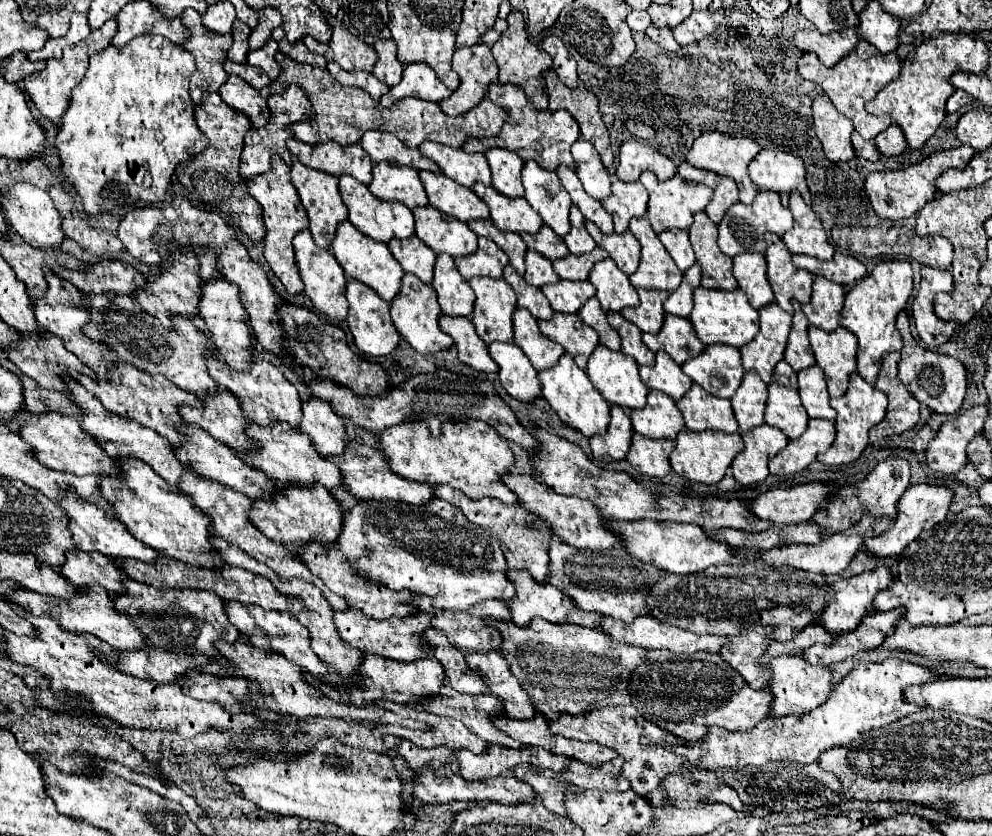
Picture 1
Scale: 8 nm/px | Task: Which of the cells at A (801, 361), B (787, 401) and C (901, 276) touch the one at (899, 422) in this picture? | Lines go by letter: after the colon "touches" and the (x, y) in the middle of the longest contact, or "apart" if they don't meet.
A: apart
B: apart
C: touches (880, 363)

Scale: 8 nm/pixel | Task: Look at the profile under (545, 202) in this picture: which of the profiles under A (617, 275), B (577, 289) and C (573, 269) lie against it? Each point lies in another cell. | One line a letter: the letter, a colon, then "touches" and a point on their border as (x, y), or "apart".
A: apart
B: apart
C: apart

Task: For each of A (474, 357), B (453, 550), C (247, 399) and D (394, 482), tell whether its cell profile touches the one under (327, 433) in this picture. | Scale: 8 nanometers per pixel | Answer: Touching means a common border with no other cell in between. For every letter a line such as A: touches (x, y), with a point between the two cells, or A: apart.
A: apart
B: apart
C: touches (301, 412)
D: touches (341, 452)

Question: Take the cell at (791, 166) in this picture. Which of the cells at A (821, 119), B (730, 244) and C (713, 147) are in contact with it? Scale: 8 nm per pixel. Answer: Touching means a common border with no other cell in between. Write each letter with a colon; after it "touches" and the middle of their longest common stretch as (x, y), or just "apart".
A: apart
B: touches (778, 194)
C: touches (748, 171)

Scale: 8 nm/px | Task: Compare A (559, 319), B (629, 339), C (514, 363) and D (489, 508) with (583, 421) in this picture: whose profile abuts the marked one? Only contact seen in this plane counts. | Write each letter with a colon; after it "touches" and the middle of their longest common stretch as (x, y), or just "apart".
A: touches (574, 361)
B: apart
C: touches (539, 383)
D: apart

